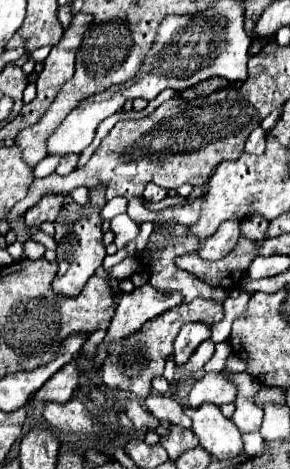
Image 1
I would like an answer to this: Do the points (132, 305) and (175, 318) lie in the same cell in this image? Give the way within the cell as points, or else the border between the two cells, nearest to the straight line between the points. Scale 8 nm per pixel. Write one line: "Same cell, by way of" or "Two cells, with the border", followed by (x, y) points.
Two cells, with the border (100, 365), (105, 363), (105, 358), (109, 355), (109, 346), (141, 330), (142, 325), (146, 321), (184, 302)

